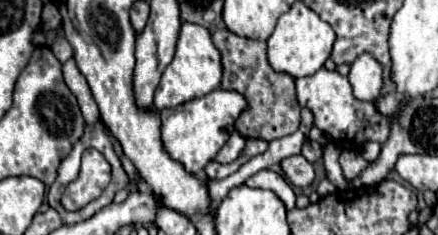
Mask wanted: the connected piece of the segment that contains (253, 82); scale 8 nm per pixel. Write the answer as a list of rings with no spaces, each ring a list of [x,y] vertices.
[[[217,29],[211,37],[221,53],[221,65],[223,65],[223,79],[219,87],[227,91],[237,91],[247,99],[247,107],[235,119],[235,129],[245,139],[253,137],[265,141],[273,141],[295,133],[301,111],[295,99],[295,81],[287,73],[277,73],[269,69],[267,43],[239,37],[229,29]]]

